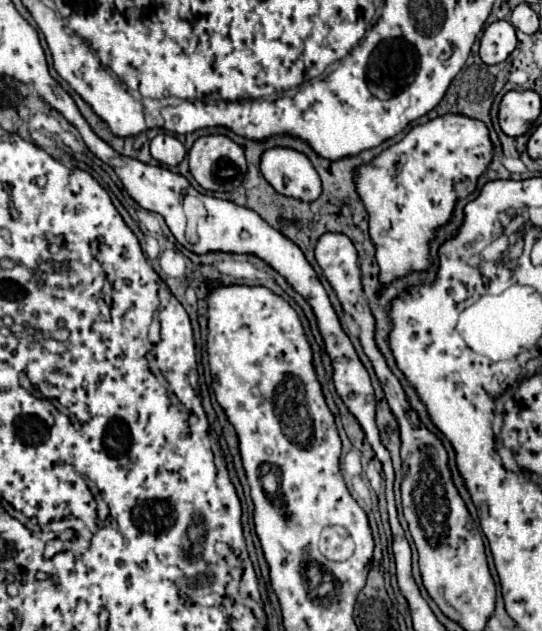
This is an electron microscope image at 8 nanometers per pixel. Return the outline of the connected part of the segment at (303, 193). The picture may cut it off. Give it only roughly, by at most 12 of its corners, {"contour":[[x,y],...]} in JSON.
{"contour":[[288,148],[262,154],[260,170],[284,196],[314,202],[312,164]]}

